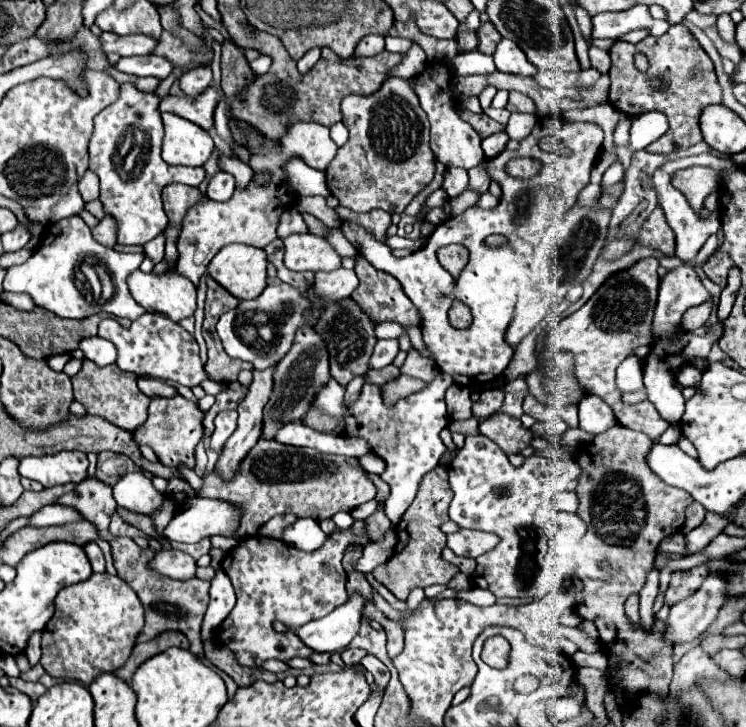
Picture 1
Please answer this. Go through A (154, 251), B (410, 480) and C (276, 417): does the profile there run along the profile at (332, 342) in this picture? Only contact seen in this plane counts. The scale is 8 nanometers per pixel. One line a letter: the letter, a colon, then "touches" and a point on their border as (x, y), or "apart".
A: apart
B: touches (337, 382)
C: touches (327, 351)

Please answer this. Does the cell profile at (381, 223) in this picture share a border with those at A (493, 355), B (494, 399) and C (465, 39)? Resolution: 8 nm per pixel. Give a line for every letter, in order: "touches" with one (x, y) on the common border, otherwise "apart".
A: touches (365, 229)
B: apart
C: apart

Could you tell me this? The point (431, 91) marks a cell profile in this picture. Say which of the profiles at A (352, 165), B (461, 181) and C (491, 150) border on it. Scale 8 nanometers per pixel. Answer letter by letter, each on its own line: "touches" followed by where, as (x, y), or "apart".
A: touches (427, 117)
B: touches (458, 166)
C: touches (482, 149)

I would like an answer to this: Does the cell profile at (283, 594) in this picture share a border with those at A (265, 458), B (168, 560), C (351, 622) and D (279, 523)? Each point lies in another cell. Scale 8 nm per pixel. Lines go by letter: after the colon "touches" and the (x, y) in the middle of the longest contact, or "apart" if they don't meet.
A: touches (248, 537)
B: apart
C: touches (312, 621)
D: touches (270, 537)

